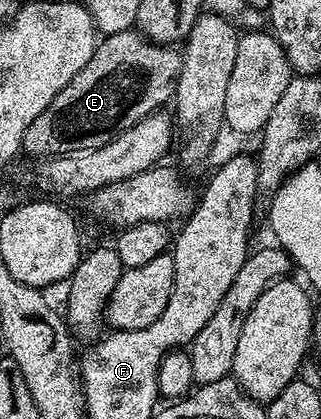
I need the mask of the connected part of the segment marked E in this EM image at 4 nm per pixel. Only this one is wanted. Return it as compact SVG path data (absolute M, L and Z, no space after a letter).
M132 28L125 32L108 34L96 45L93 56L77 76L55 99L25 128L22 153L31 158L46 160L57 158L60 154L76 154L82 150L96 150L109 144L119 134L124 134L133 124L145 120L151 114L162 111L163 106L172 101L175 93L175 81L179 78L179 69L183 60L178 49L170 45L159 45L144 37L139 30Z

